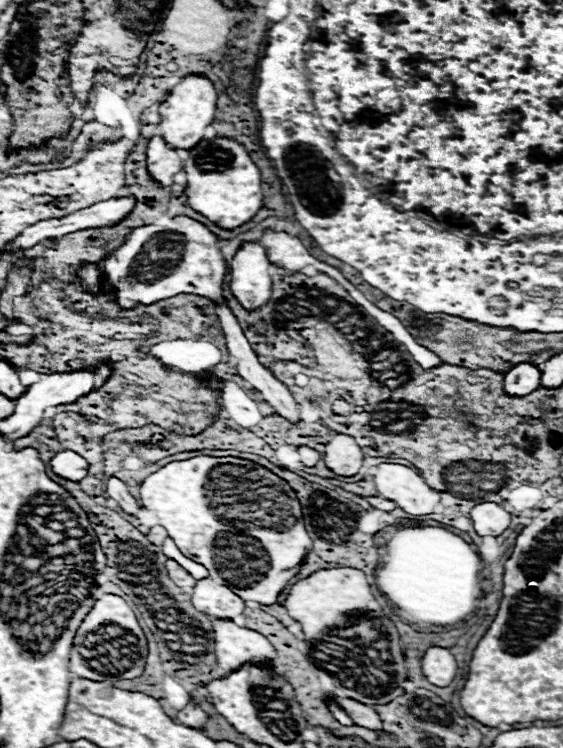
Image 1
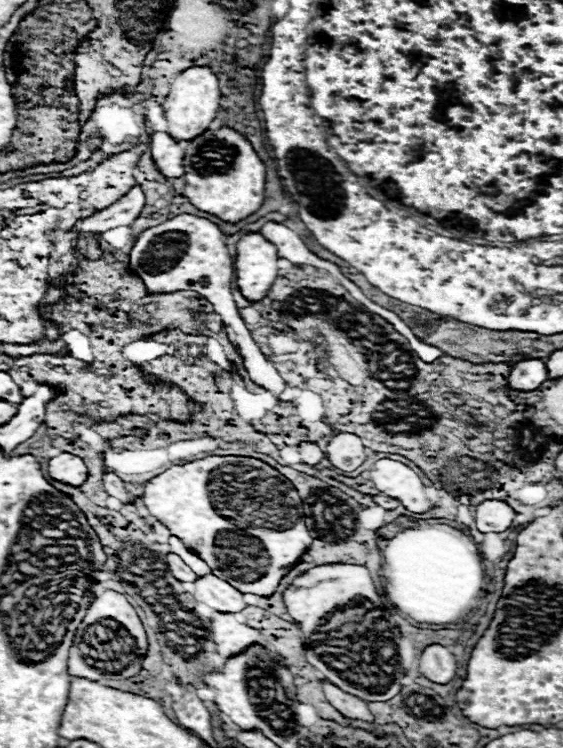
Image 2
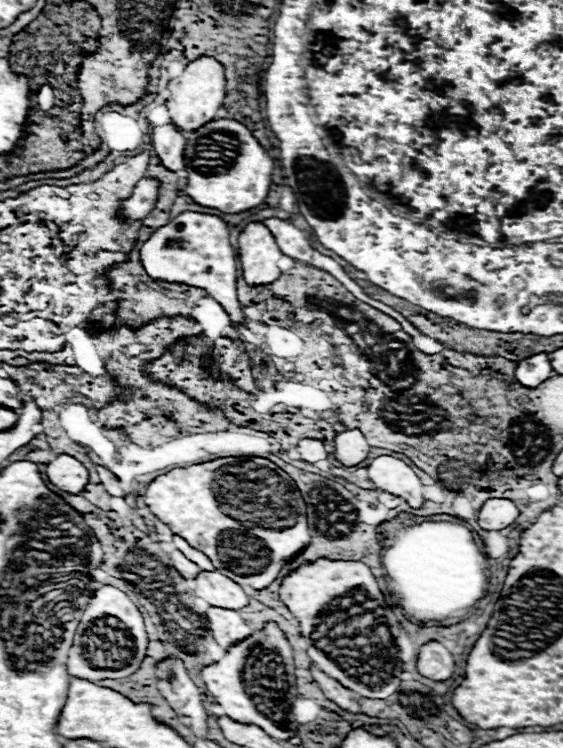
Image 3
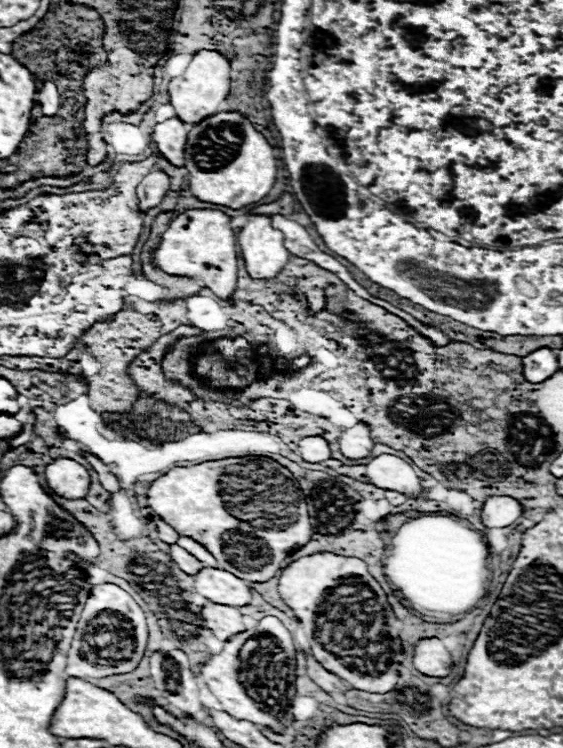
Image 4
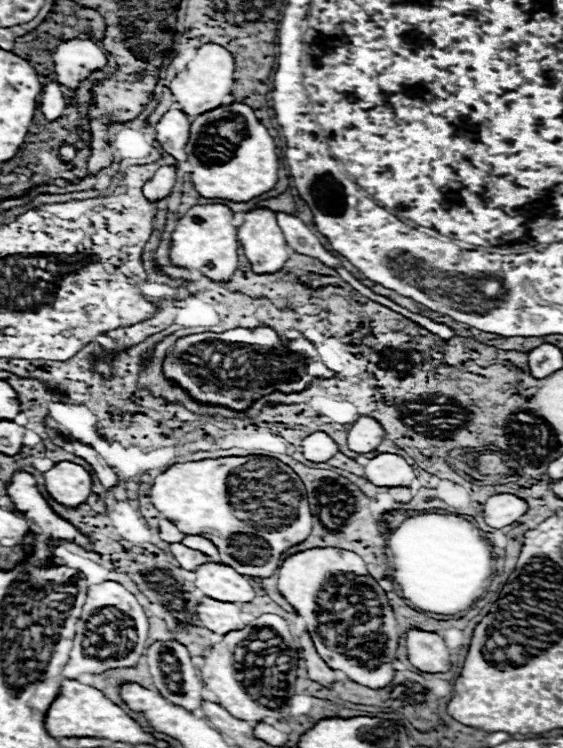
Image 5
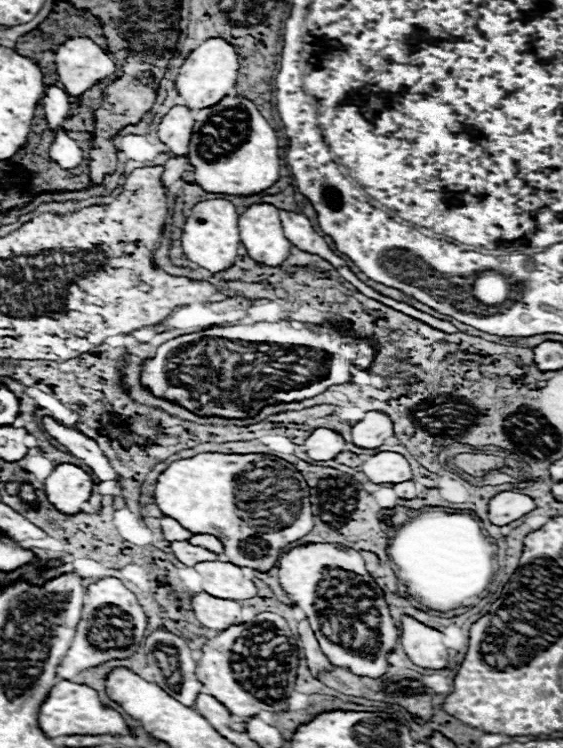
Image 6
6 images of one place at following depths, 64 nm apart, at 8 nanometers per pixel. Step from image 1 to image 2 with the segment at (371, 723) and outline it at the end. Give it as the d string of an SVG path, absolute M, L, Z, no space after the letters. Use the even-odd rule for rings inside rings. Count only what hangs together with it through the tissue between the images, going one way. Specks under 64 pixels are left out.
M324 682L324 694L326 694L326 700L340 712L344 714L346 718L352 718L352 720L364 720L364 722L374 722L374 716L372 712L368 710L368 704L360 698L354 698L352 694L344 694L340 688L336 688L334 684L330 682Z

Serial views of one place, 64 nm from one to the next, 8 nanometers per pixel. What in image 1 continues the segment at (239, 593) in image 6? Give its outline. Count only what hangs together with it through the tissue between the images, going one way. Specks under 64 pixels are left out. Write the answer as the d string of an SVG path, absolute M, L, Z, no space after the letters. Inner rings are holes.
M212 578L198 580L192 590L192 604L198 612L206 612L214 618L236 618L244 612L246 604L228 588Z

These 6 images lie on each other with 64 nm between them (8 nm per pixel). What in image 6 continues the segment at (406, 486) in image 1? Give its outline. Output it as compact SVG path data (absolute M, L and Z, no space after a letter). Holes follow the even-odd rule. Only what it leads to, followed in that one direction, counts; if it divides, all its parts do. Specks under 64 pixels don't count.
M378 452L362 464L362 472L374 484L398 484L412 480L412 470L408 460L396 452Z

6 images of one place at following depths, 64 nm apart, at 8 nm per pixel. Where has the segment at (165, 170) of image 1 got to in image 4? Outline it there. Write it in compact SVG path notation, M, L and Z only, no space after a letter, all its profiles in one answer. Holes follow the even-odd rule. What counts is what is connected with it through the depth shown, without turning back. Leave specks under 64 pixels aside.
M176 116L156 124L152 132L152 140L156 142L158 152L174 166L184 166L186 138L188 138L190 126L180 122Z

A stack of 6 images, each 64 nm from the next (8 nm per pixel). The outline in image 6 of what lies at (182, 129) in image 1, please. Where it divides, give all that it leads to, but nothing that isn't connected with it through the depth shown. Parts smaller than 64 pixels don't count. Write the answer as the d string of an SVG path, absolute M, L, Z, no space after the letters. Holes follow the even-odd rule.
M210 38L186 58L176 76L174 88L182 96L184 106L188 106L190 110L202 110L204 106L214 106L216 102L220 102L220 98L228 96L228 92L236 84L236 74L238 74L238 56L234 48L220 38Z

